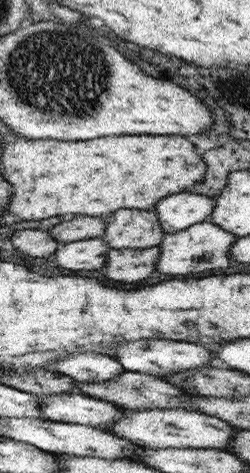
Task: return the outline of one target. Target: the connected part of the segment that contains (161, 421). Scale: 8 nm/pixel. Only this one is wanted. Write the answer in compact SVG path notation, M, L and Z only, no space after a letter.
M124 409L124 415L112 425L103 427L118 438L125 438L141 448L149 449L228 449L234 427L218 417L185 409Z

